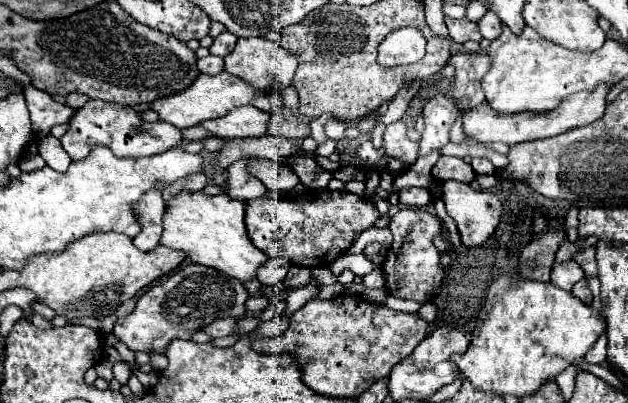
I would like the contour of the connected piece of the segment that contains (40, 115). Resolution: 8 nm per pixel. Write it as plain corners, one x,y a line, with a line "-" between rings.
33,85
24,88
24,96
30,110
32,129
38,138
44,138
56,124
68,124
74,116
74,110
68,104
56,102
50,94
38,90

